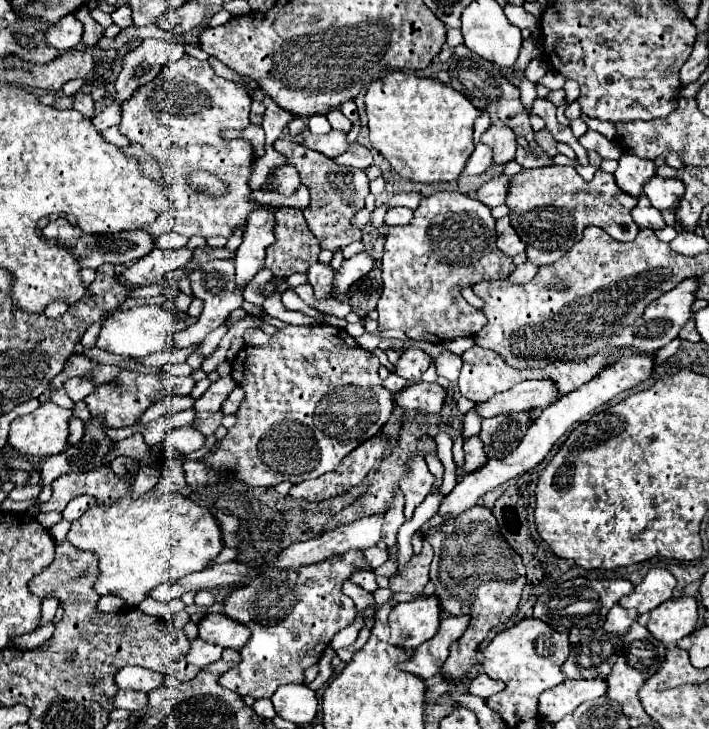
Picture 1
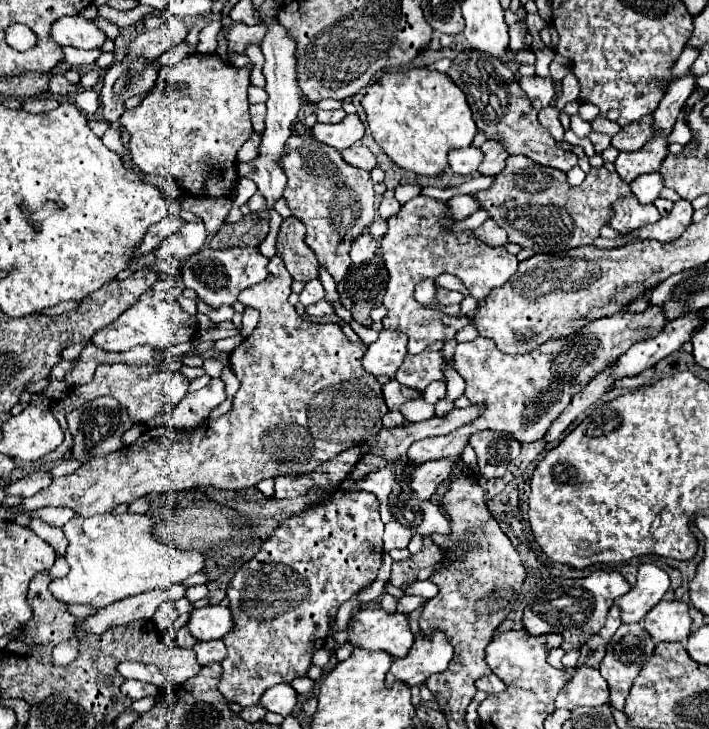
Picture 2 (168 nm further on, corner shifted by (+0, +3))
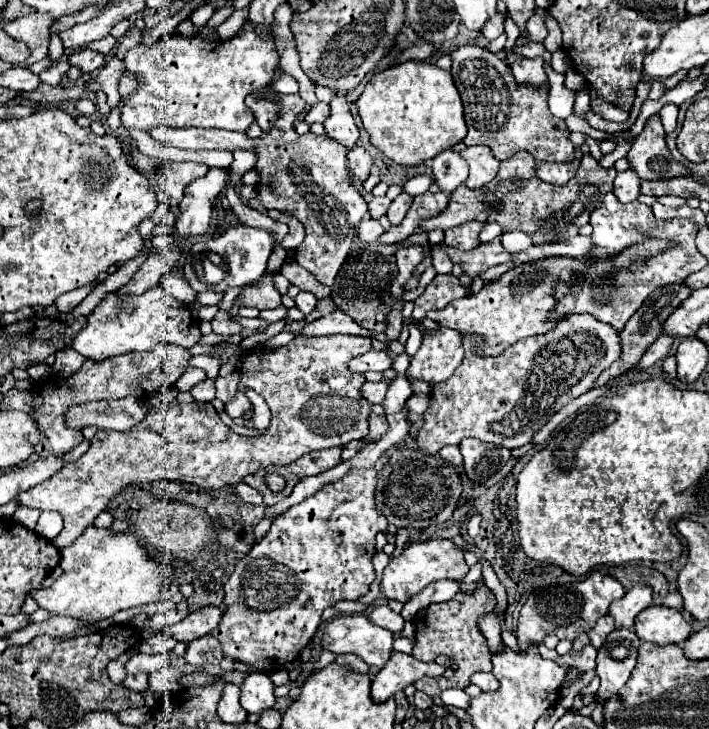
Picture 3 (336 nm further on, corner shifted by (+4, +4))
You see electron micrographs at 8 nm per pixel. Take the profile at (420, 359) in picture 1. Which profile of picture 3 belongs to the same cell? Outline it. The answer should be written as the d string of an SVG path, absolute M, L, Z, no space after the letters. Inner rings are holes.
M370 349L368 353L360 355L360 357L354 357L350 363L348 363L348 369L352 373L366 373L366 371L386 371L392 367L392 359L386 351L376 351L376 349Z

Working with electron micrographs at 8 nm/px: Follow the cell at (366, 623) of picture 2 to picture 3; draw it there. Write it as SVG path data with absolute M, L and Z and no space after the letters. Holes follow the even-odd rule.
M354 613L354 615L340 615L330 619L322 629L320 629L320 639L322 639L322 649L334 651L334 653L356 653L362 657L368 665L384 667L390 659L392 653L392 643L394 643L394 633L388 629L382 629L374 625L366 615Z

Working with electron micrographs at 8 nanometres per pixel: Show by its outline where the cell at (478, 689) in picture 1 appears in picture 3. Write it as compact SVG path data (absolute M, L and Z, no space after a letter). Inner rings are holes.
M474 673L470 679L474 685L478 685L482 691L496 691L500 687L498 679L492 673Z

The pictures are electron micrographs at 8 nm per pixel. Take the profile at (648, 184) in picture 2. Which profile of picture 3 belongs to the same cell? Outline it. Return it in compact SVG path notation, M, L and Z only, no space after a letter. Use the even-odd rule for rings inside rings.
M624 171L618 173L614 179L614 195L622 201L622 203L632 203L640 197L640 179L638 175L634 175L634 171Z

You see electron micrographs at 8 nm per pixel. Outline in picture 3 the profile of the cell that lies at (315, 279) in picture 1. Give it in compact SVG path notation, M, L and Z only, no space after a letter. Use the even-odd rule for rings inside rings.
M300 291L298 297L296 297L296 307L298 307L304 315L308 315L308 313L316 307L316 297L314 297L310 291Z

